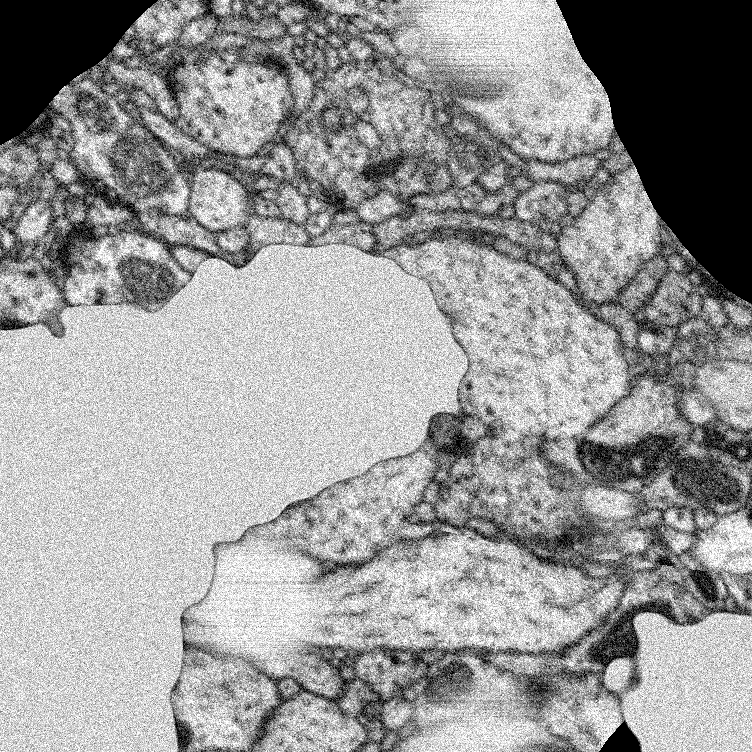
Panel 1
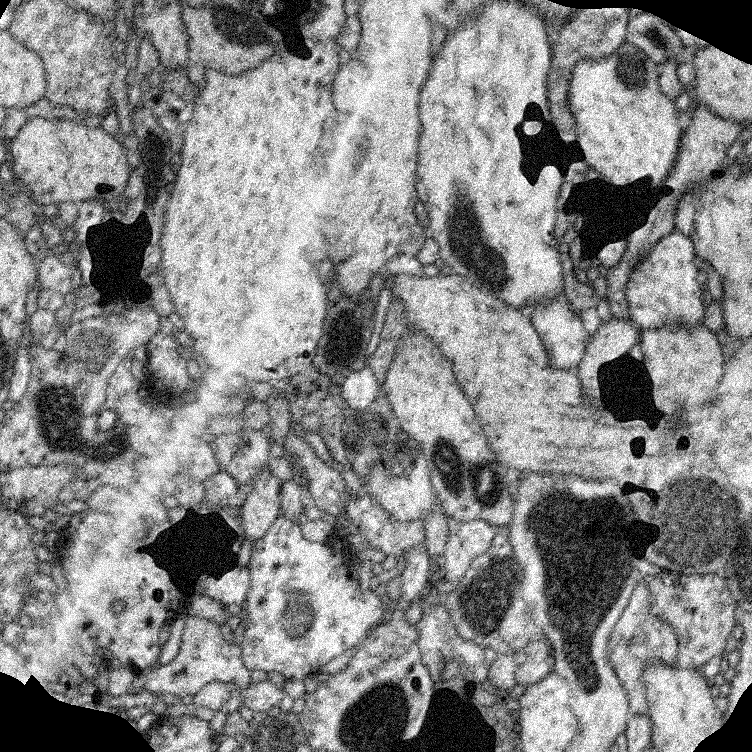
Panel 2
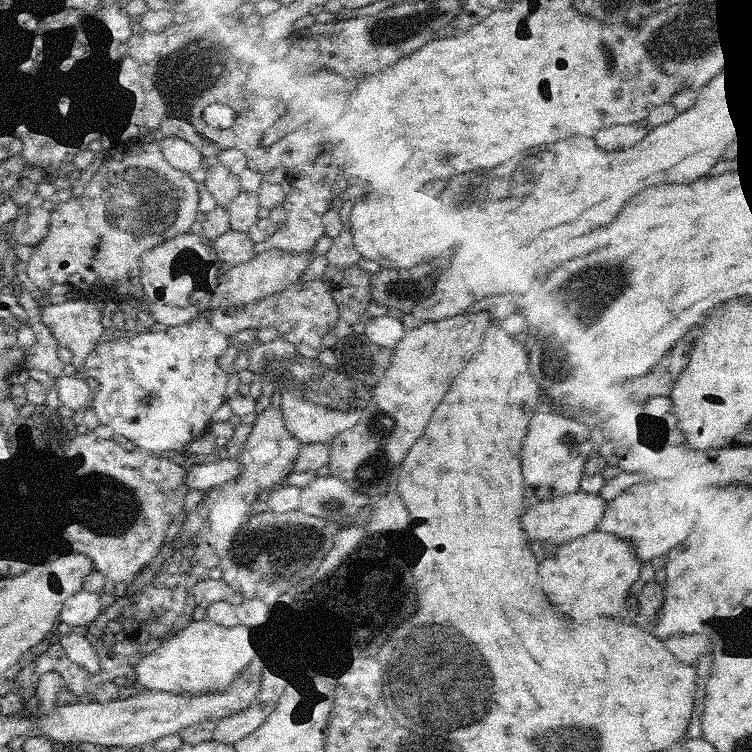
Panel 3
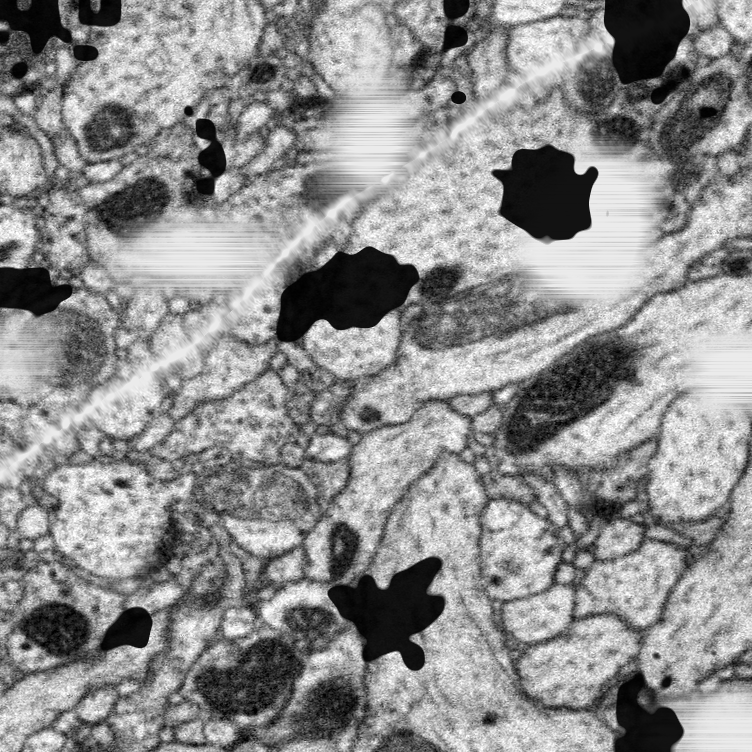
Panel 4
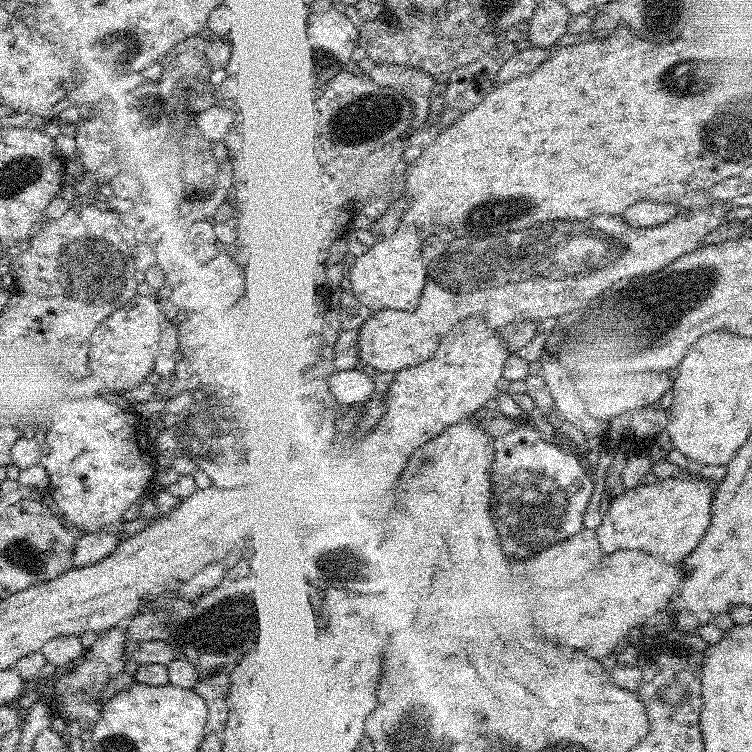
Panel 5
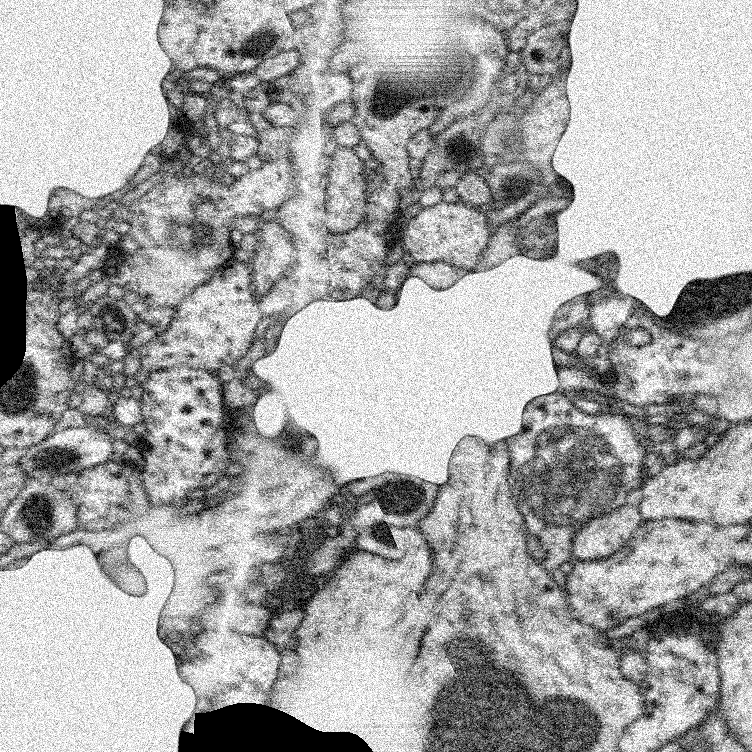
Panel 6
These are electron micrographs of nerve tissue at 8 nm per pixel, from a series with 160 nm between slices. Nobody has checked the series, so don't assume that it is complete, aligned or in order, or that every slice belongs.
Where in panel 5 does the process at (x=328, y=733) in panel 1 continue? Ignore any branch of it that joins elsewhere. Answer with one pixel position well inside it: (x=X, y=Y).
(x=666, y=521)

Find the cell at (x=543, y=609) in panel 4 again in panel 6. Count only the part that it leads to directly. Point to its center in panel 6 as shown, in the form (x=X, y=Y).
(x=609, y=535)

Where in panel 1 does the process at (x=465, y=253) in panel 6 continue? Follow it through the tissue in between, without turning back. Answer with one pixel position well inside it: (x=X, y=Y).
(x=461, y=325)

